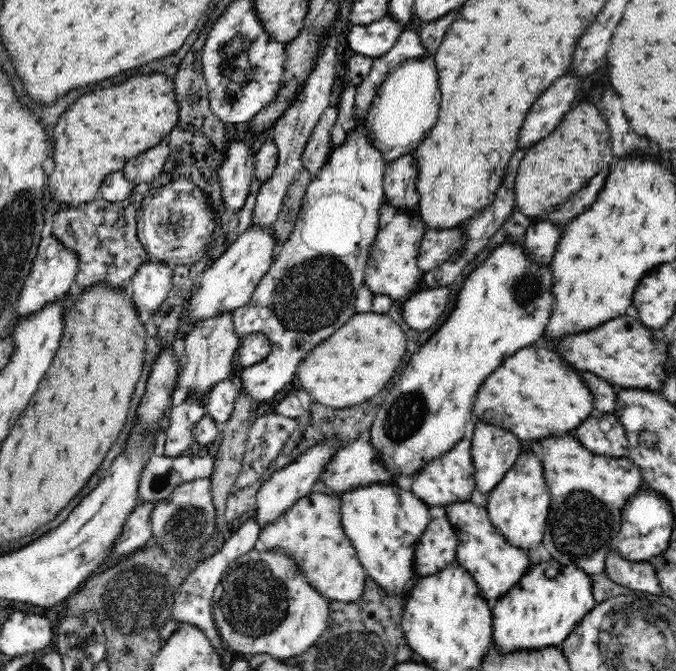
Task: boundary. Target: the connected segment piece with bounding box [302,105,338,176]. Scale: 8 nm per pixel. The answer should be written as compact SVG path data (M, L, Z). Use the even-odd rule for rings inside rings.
M337 105L328 106L316 123L310 138L308 138L306 148L302 153L302 162L303 168L312 176L315 176L322 165L327 162L327 158L334 148L331 144L331 130L336 124L337 114Z

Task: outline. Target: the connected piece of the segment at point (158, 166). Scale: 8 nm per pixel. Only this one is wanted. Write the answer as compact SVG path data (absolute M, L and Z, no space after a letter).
M162 140L154 148L145 150L126 162L122 173L126 179L134 181L134 186L142 182L151 185L153 180L158 179L169 156L170 146Z

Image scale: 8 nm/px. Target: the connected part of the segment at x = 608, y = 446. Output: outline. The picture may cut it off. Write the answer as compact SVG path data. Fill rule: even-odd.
M606 413L604 418L612 424L608 432L600 430L600 414L590 415L586 422L582 422L572 435L578 439L590 452L610 458L626 457L629 440L625 429L614 413Z

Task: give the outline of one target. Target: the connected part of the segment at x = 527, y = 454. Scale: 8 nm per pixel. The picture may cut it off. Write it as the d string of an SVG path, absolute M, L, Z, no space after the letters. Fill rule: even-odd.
M529 448L519 454L517 461L510 467L509 474L501 478L500 482L483 497L482 504L487 509L492 524L508 543L529 552L543 542L550 502L550 491L546 487L542 461Z

